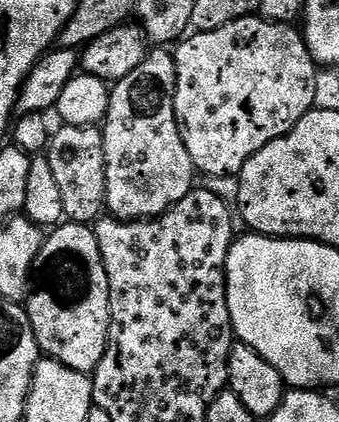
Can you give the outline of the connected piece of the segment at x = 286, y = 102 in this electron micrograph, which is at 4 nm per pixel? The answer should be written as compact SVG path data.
M249 16L234 20L222 28L214 28L214 32L192 32L175 47L174 57L176 60L174 112L176 113L178 132L182 136L182 144L186 144L186 152L190 152L192 165L201 175L216 178L239 175L246 160L250 160L258 151L266 148L266 144L289 134L294 128L294 124L298 124L298 120L302 120L302 116L309 114L315 107L314 92L316 91L318 63L312 59L312 53L306 44L303 33L295 25L287 22L270 22L267 18Z

